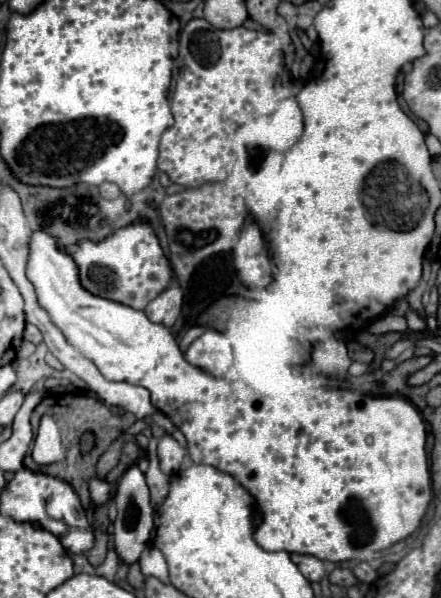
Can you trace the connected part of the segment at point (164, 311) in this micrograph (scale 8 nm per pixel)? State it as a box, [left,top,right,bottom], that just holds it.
[145,278,183,328]

